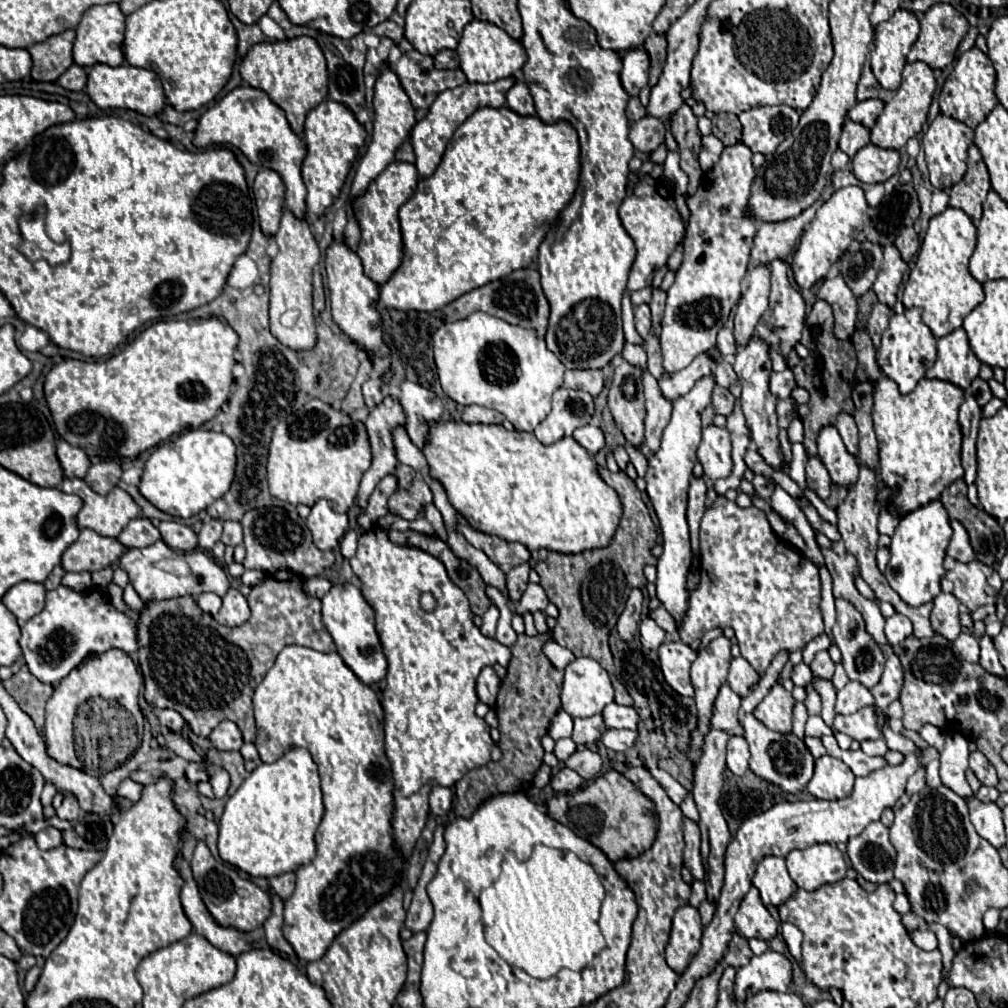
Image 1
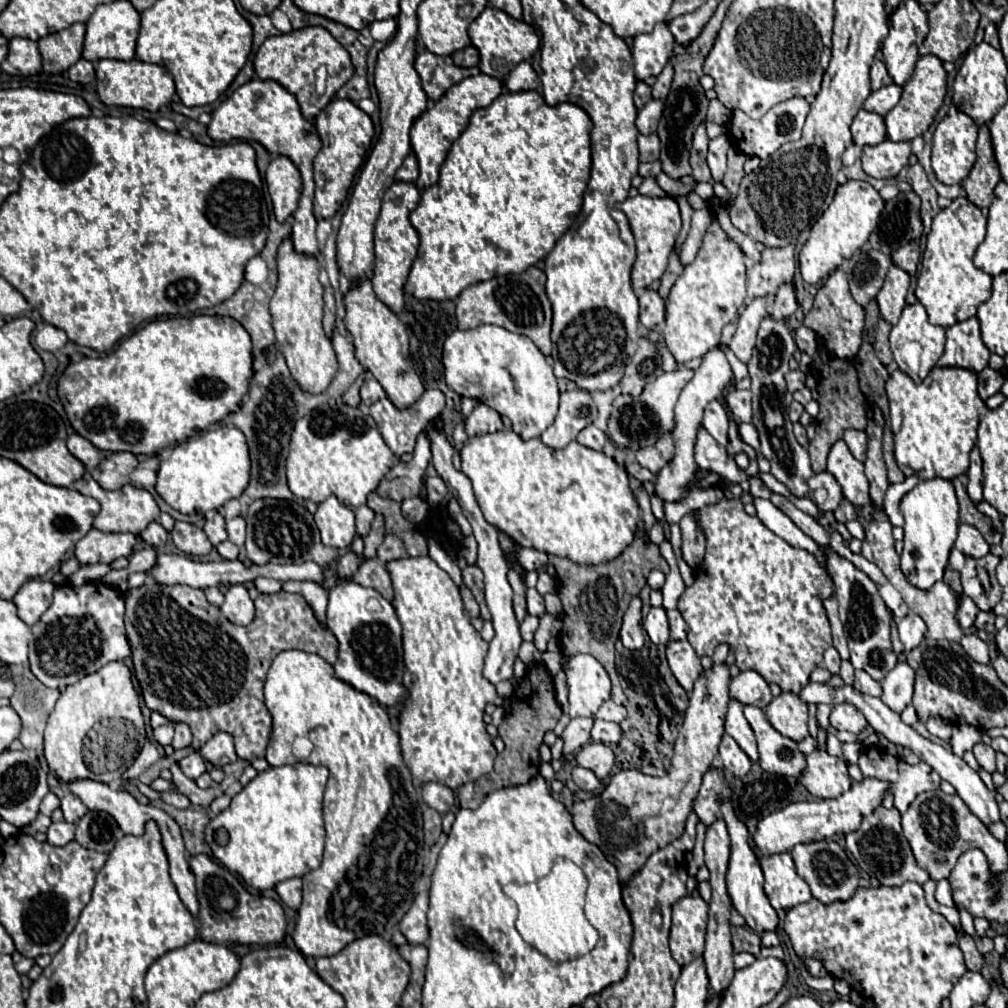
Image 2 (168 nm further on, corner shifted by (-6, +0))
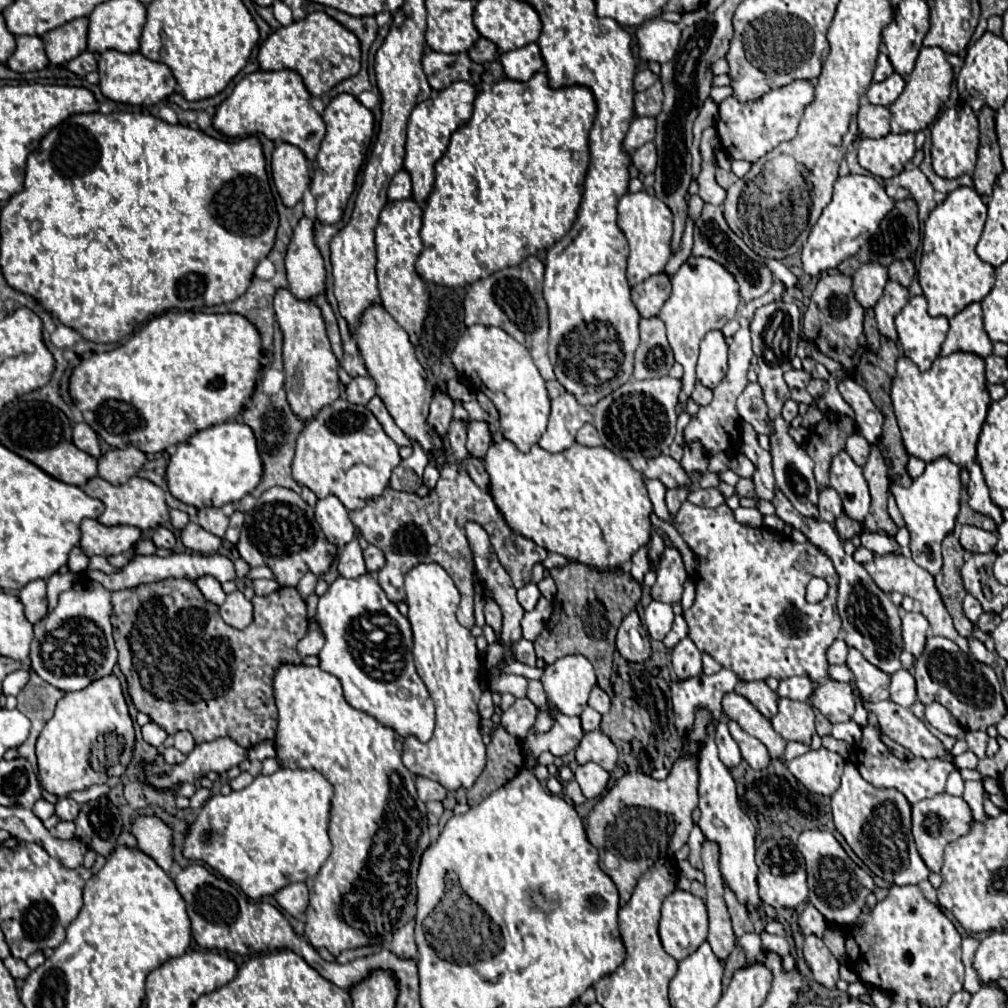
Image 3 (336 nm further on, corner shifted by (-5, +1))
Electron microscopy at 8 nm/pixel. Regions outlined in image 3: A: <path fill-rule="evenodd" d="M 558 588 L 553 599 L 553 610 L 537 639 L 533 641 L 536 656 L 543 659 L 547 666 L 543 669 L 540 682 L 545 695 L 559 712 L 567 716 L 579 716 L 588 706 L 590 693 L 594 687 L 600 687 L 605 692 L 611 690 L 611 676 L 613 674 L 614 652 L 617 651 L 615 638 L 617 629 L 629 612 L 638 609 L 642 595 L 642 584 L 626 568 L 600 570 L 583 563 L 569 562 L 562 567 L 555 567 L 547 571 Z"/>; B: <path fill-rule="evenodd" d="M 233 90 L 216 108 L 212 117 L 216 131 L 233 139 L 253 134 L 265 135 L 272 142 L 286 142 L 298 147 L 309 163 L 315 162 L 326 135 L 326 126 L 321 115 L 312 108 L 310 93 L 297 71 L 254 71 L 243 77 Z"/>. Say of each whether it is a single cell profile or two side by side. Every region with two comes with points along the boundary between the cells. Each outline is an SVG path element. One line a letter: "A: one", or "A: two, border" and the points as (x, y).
A: two, border (547, 664), (563, 655), (581, 654), (592, 665), (597, 685)
B: one

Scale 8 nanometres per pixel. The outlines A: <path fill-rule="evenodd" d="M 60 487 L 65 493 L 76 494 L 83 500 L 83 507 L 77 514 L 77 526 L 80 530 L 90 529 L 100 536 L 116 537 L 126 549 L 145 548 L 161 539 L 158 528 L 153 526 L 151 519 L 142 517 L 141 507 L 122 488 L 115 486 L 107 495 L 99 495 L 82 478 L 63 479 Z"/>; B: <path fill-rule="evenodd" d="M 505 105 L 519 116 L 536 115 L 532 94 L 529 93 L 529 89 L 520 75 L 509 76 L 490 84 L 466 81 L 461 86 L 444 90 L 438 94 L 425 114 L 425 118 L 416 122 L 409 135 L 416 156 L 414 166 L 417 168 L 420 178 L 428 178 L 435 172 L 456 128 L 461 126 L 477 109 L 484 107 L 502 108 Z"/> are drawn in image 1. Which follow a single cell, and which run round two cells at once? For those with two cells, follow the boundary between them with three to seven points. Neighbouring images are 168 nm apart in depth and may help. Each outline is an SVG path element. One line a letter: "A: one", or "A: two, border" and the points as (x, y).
A: two, border (141, 517), (134, 517), (116, 537)
B: two, border (517, 76), (505, 94), (506, 104)

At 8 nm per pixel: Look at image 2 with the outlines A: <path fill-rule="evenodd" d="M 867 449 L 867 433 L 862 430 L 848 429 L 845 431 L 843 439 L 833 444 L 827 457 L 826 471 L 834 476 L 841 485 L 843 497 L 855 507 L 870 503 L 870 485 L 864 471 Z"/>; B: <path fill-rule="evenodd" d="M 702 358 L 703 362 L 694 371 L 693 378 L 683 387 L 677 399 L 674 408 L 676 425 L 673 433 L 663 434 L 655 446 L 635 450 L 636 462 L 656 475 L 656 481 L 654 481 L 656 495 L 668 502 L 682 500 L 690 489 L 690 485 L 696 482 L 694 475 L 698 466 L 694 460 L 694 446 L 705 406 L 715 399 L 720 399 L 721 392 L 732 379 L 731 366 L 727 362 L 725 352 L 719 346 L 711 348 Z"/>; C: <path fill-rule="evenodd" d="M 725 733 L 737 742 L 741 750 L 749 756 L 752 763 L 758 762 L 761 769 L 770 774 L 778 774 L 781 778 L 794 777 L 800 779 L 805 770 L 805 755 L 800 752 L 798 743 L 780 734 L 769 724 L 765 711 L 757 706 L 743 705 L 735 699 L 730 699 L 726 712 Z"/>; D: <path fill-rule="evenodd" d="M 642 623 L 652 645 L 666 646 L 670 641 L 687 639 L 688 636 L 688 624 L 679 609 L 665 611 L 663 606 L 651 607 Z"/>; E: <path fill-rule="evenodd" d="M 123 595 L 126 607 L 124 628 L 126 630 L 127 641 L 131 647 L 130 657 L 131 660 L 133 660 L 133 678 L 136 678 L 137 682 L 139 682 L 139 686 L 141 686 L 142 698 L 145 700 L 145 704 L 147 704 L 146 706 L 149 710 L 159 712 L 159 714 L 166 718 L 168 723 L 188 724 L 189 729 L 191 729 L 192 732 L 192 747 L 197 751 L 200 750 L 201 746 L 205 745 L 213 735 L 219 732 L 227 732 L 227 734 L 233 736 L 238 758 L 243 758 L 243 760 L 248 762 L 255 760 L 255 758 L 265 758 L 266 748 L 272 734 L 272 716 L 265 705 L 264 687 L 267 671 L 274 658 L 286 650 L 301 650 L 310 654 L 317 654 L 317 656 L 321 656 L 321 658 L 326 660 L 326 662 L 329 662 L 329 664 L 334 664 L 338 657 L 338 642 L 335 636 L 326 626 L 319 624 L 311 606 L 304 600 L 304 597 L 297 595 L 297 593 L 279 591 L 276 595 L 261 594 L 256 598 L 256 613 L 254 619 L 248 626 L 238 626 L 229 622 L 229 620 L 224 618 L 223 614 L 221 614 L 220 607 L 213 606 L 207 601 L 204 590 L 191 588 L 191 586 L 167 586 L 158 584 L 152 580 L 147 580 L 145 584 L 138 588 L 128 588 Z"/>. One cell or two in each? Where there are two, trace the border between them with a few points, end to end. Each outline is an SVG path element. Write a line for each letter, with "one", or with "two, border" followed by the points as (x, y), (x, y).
A: two, border (842, 439), (849, 451), (863, 463)
B: two, border (672, 433), (674, 449), (671, 460), (655, 474)
C: two, border (744, 705), (742, 711), (755, 737), (758, 761)
D: two, border (667, 611), (669, 626), (669, 641)
E: one

